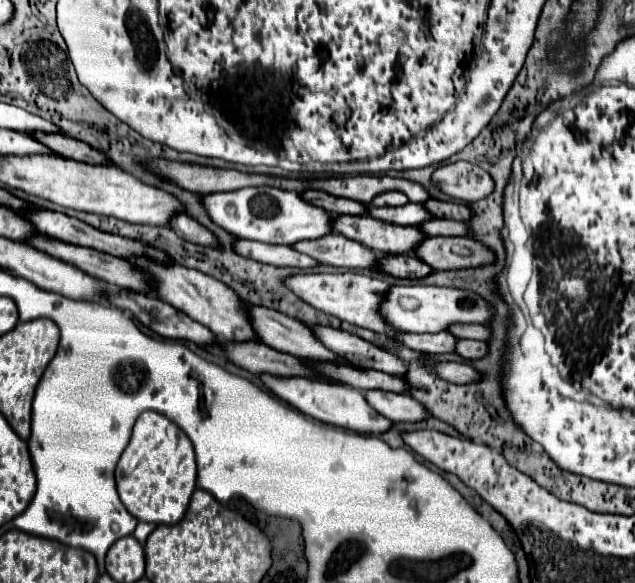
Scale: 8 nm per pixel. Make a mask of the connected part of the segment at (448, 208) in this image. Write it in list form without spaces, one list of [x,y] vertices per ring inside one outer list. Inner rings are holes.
[[[431,199],[431,201],[425,203],[425,207],[429,207],[431,213],[435,213],[435,217],[441,217],[441,219],[469,221],[471,215],[473,215],[469,205],[463,205],[463,203],[443,203],[443,201]]]

